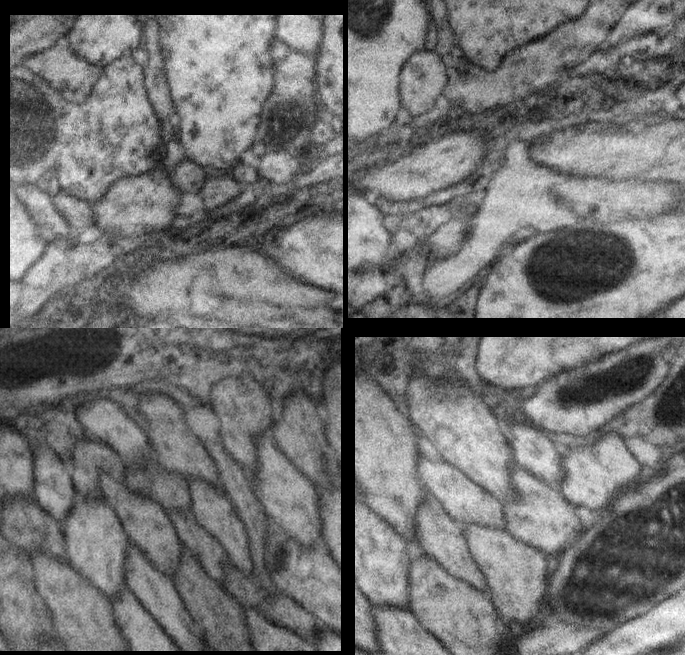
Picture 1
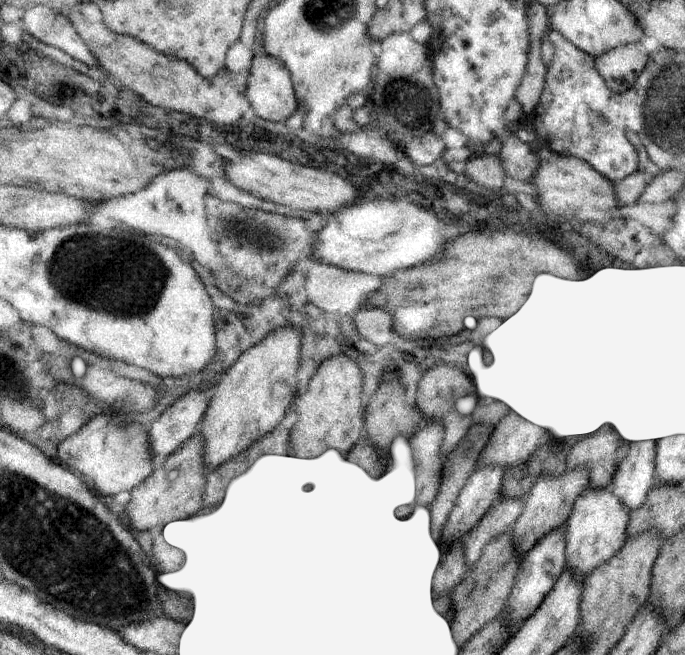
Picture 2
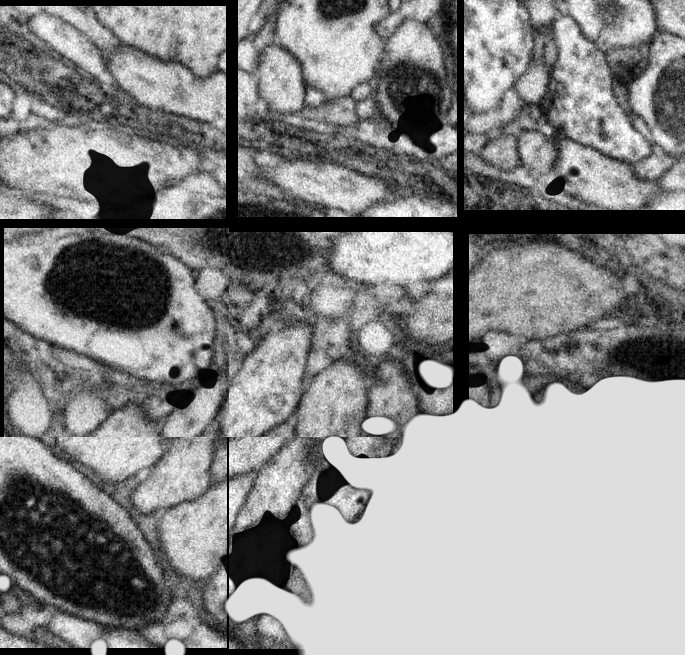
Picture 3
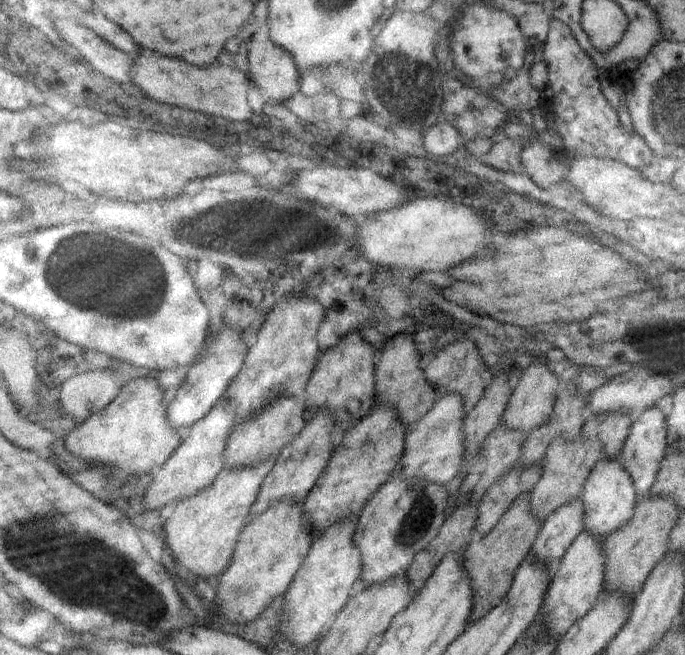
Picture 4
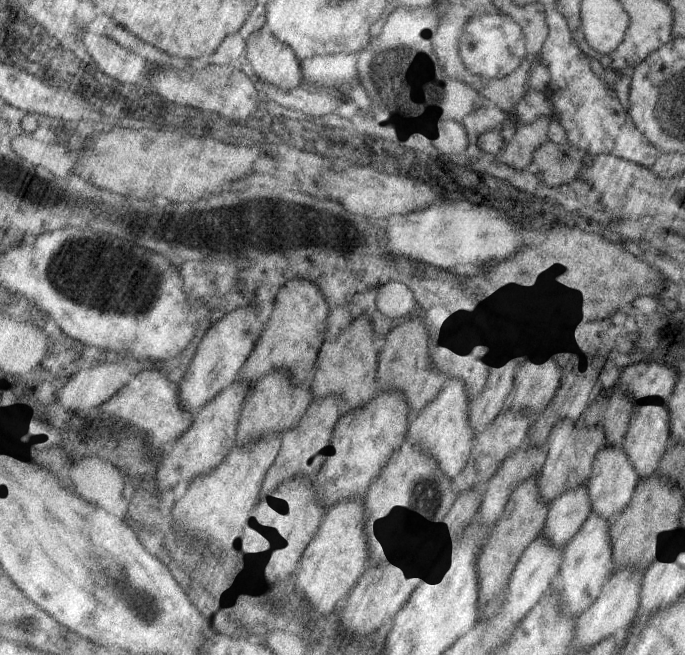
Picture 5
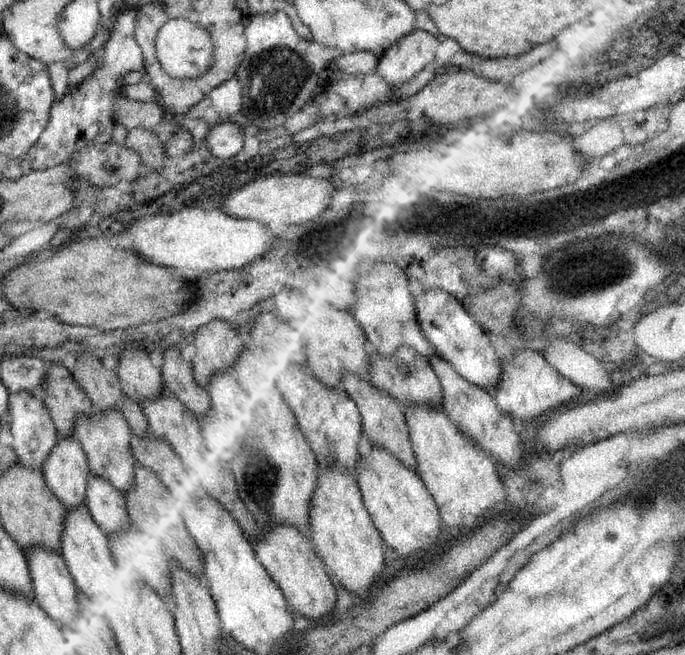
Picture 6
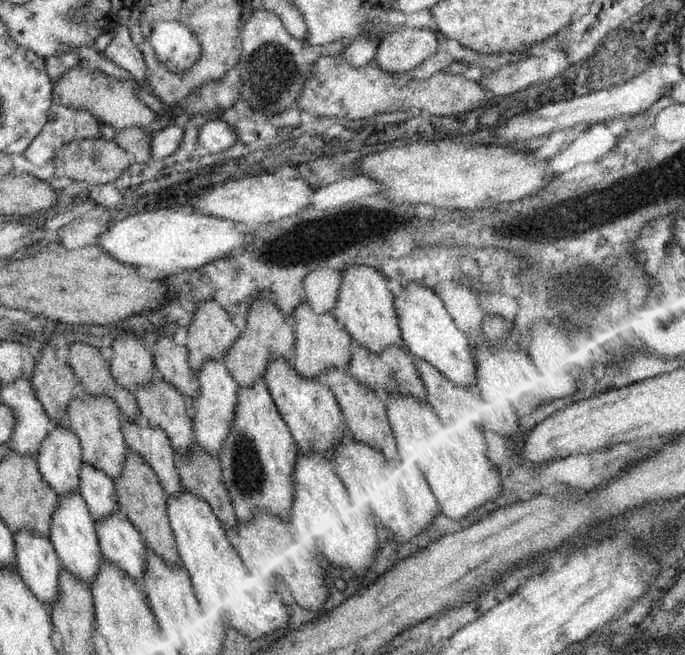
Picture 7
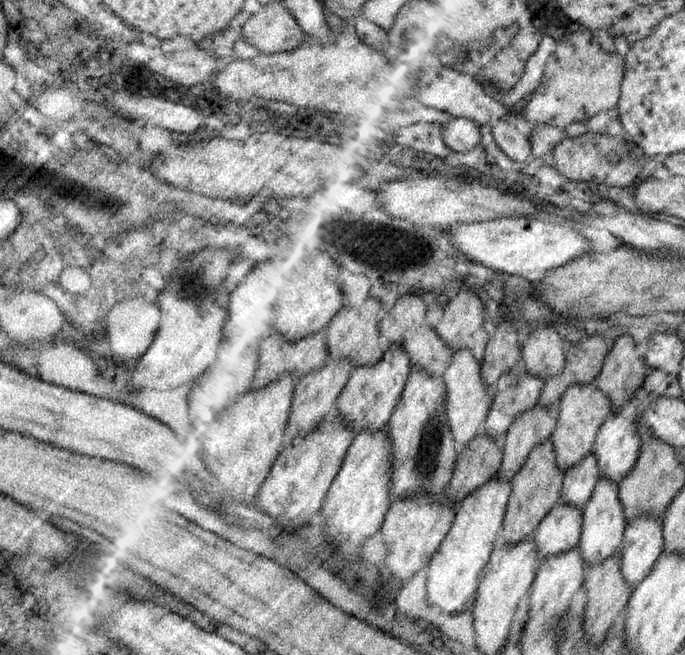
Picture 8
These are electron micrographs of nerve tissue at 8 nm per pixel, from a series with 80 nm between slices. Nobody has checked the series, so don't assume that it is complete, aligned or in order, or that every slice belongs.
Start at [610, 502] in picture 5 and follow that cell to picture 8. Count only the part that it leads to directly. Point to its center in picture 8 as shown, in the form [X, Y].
[618, 440]

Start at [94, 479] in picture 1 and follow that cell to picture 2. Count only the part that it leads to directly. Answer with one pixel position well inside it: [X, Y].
[597, 451]

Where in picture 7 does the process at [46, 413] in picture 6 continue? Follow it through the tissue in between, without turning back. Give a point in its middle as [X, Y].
[33, 424]

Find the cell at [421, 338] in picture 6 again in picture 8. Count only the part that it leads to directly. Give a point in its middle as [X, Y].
[307, 303]

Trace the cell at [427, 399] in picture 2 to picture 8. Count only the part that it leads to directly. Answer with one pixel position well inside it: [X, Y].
[462, 327]

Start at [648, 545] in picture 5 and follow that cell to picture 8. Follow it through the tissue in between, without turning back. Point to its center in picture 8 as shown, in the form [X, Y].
[657, 477]

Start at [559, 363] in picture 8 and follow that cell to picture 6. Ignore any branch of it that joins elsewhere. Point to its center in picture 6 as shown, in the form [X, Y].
[139, 379]

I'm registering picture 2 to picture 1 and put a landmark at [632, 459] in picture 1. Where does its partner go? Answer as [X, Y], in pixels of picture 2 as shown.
[64, 450]

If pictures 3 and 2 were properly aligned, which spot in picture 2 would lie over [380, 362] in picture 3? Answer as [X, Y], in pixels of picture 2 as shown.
[384, 349]

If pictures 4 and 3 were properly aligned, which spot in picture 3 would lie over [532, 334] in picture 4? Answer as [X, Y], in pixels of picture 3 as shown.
[544, 349]

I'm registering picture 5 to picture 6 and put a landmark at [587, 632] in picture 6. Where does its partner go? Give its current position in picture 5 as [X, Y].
[101, 637]

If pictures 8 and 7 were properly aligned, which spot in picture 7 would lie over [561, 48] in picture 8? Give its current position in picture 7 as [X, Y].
[111, 46]

